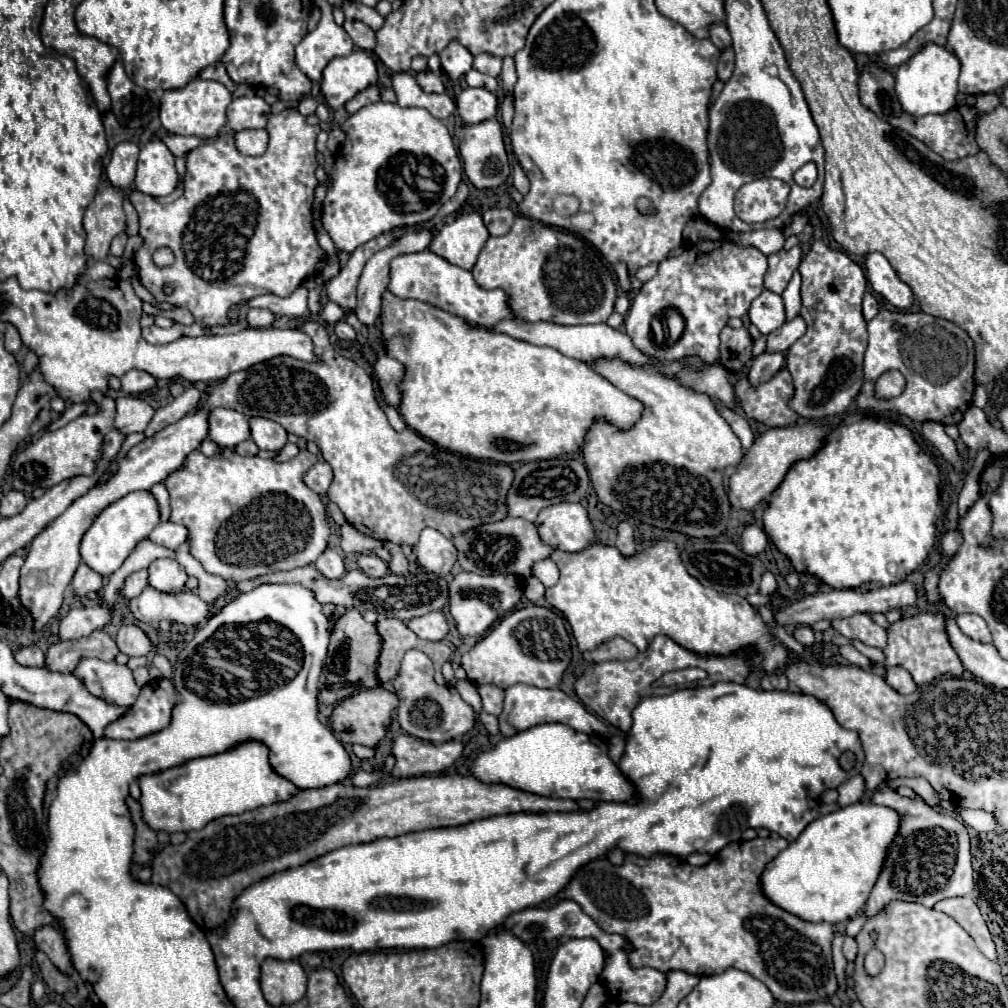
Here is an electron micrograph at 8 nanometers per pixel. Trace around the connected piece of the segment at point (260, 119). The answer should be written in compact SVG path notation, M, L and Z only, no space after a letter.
M260 96L234 98L226 110L228 128L238 132L246 128L264 128L270 118L270 106Z

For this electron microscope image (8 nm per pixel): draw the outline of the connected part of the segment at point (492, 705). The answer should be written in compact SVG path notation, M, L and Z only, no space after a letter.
M480 686L478 688L480 696L482 696L482 710L494 716L500 716L502 712L502 702L504 702L504 690L498 686Z

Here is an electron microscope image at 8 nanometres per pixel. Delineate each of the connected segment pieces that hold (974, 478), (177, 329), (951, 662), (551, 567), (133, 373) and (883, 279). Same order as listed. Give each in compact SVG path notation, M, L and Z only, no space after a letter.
M980 450L978 456L974 458L974 464L968 472L964 472L964 486L962 486L962 492L960 492L960 498L958 498L958 508L960 508L960 516L980 498L980 490L978 490L978 476L986 464L986 460L990 458L992 454L988 450Z
M174 324L172 328L158 328L158 326L142 328L142 338L150 344L168 344L182 336L202 336L202 334L206 334L206 330L200 324L192 324L192 326Z
M918 612L916 616L908 616L892 624L888 630L888 644L884 648L884 666L906 668L918 686L930 684L934 678L944 674L960 678L966 668L948 640L944 622L946 622L946 616L940 612Z
M550 558L534 564L532 574L534 574L544 586L554 586L554 584L558 582L558 566L556 566Z
M128 370L122 378L122 392L124 394L142 394L148 392L150 388L156 386L156 380L148 374L148 372L140 372L140 370Z
M880 252L866 254L864 270L866 270L866 278L868 278L872 290L878 292L880 296L884 296L894 308L906 310L914 304L916 298L914 298L912 288L900 280L900 276L890 266L890 262L884 254L880 254Z

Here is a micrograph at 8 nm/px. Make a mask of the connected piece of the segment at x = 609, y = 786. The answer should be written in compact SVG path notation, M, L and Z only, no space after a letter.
M538 724L510 738L504 738L492 750L478 754L470 766L480 782L500 782L524 792L548 798L592 798L606 802L634 802L632 784L620 774L608 758L608 744L600 736L588 736L564 724Z

